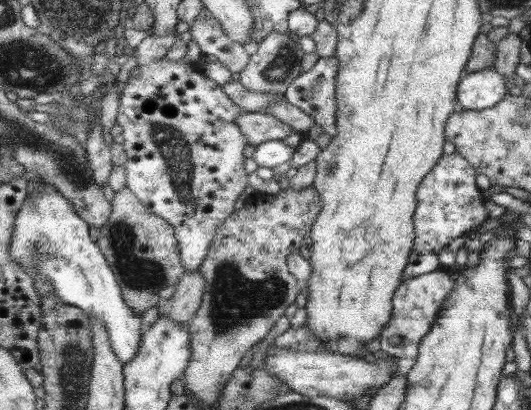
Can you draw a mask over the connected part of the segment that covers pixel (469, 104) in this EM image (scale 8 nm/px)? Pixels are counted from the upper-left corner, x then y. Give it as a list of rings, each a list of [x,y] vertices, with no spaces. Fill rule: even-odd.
[[[494,68],[480,69],[459,80],[457,94],[462,110],[484,110],[494,107],[507,95],[504,75]]]

